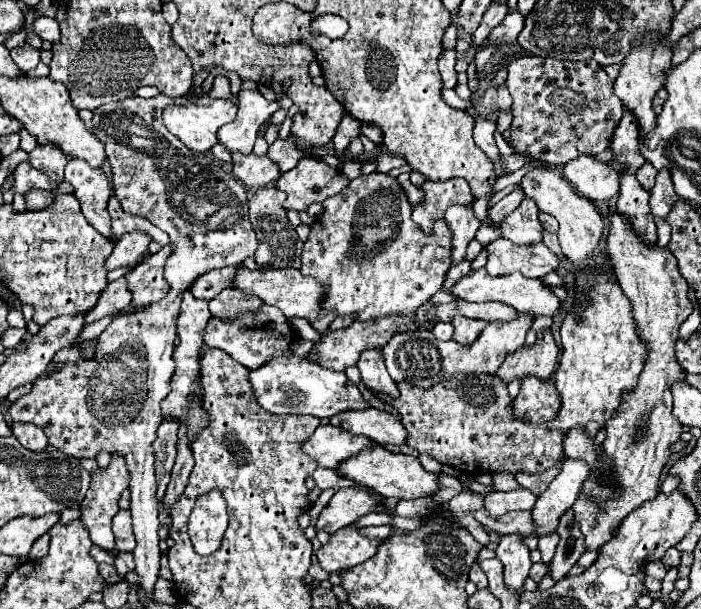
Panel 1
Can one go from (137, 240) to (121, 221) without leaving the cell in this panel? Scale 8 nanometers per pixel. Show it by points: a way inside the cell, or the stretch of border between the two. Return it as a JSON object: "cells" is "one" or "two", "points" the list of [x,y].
{"cells":"two","points":[[114,241],[120,239],[122,235],[125,235],[126,233],[132,231],[145,231],[152,238],[152,241]]}

